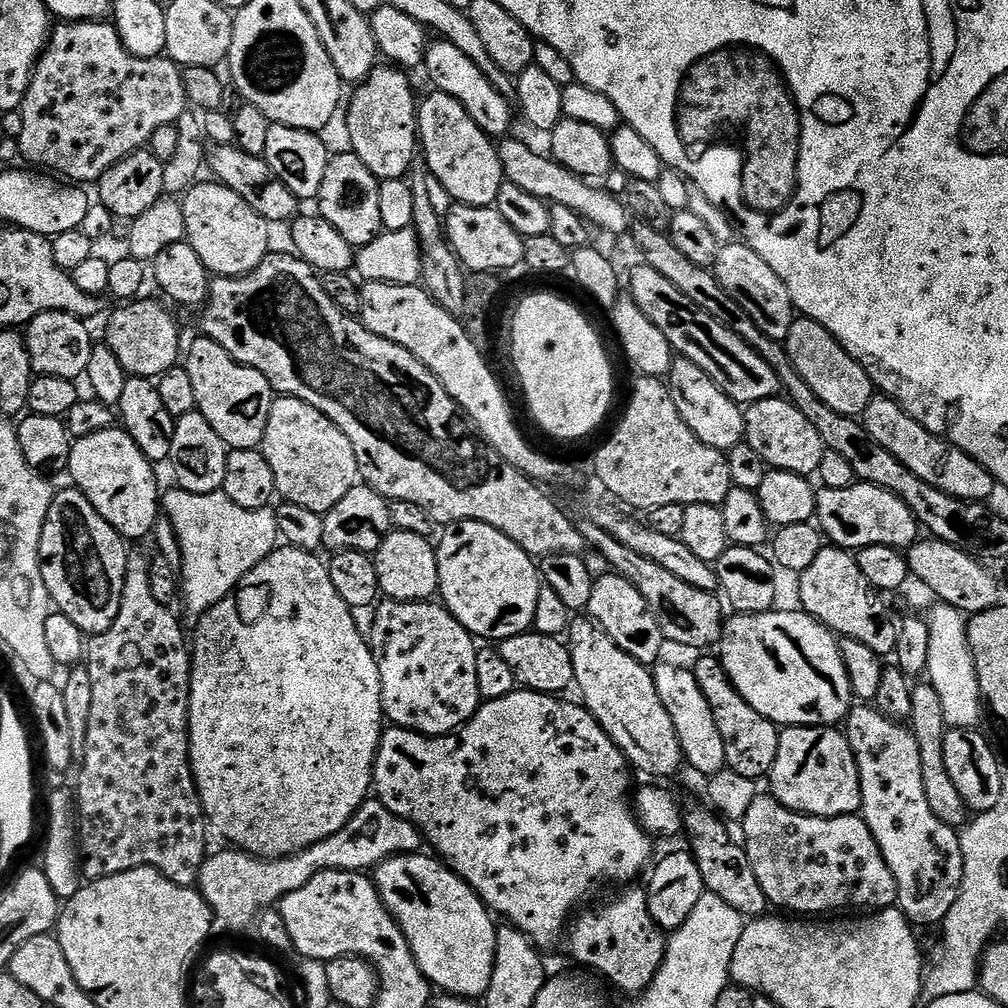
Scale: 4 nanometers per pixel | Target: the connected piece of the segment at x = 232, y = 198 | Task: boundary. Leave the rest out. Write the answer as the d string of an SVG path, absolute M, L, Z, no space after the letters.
M197 182L183 197L187 243L198 250L198 258L202 258L213 277L245 276L270 255L269 221L246 206L246 202L242 202L242 198L234 194L234 190L219 182L211 183Z

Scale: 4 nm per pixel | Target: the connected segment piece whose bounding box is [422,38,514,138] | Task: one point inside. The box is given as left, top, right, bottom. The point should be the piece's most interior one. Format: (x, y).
(451, 72)

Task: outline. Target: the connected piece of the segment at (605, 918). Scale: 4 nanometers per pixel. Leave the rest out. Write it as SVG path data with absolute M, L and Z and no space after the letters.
M625 887L617 900L585 916L577 915L566 932L569 954L578 963L585 964L588 967L585 969L603 978L609 985L612 983L618 991L632 992L628 994L646 991L650 982L654 982L664 961L664 951L668 949L666 933L657 926L654 918L650 918L647 891L643 887L636 887Z

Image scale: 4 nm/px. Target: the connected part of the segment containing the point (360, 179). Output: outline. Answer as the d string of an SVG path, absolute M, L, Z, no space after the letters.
M351 150L340 152L337 156L335 153L328 161L326 178L322 178L322 190L318 197L318 205L320 204L318 212L326 222L330 222L330 226L334 226L334 230L338 230L338 234L342 234L342 238L346 238L346 242L352 244L353 249L364 248L385 231L381 215L381 199L379 198L380 183L381 181L377 180L375 174L368 169L366 162L362 162L362 158L358 158Z

